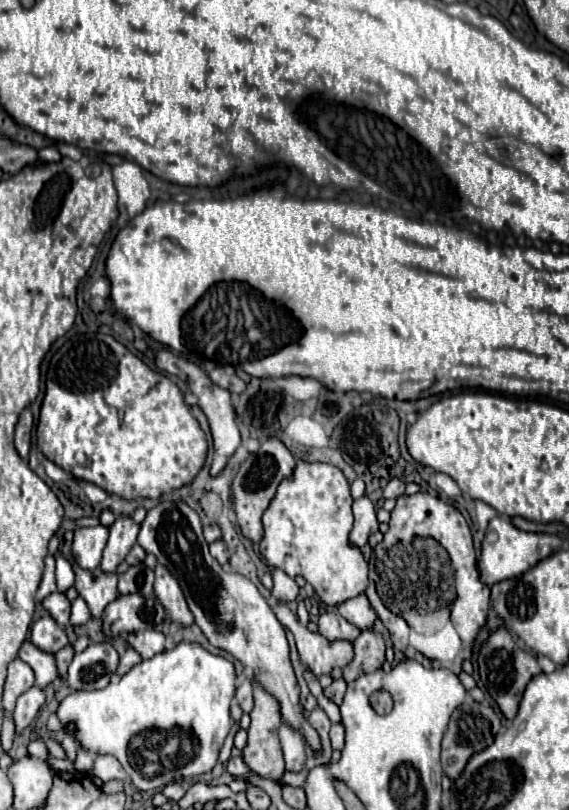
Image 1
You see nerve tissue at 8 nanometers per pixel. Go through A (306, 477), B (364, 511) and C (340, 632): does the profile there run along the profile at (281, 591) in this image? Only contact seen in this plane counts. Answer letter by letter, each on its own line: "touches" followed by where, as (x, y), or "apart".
A: touches (283, 571)
B: apart
C: apart

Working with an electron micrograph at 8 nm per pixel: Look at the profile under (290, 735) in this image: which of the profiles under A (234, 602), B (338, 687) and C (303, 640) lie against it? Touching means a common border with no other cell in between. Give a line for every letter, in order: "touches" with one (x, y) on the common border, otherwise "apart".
A: touches (297, 732)
B: apart
C: apart

